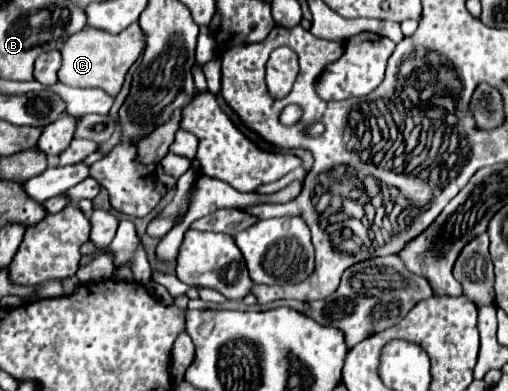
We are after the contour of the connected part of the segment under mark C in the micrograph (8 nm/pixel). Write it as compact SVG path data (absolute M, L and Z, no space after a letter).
M138 22L122 30L120 34L108 34L104 30L96 30L92 26L86 26L80 30L80 34L74 34L68 38L60 50L62 54L62 68L58 72L58 80L68 86L78 88L100 88L112 96L116 96L124 84L126 72L130 66L138 60L146 46L146 38Z

